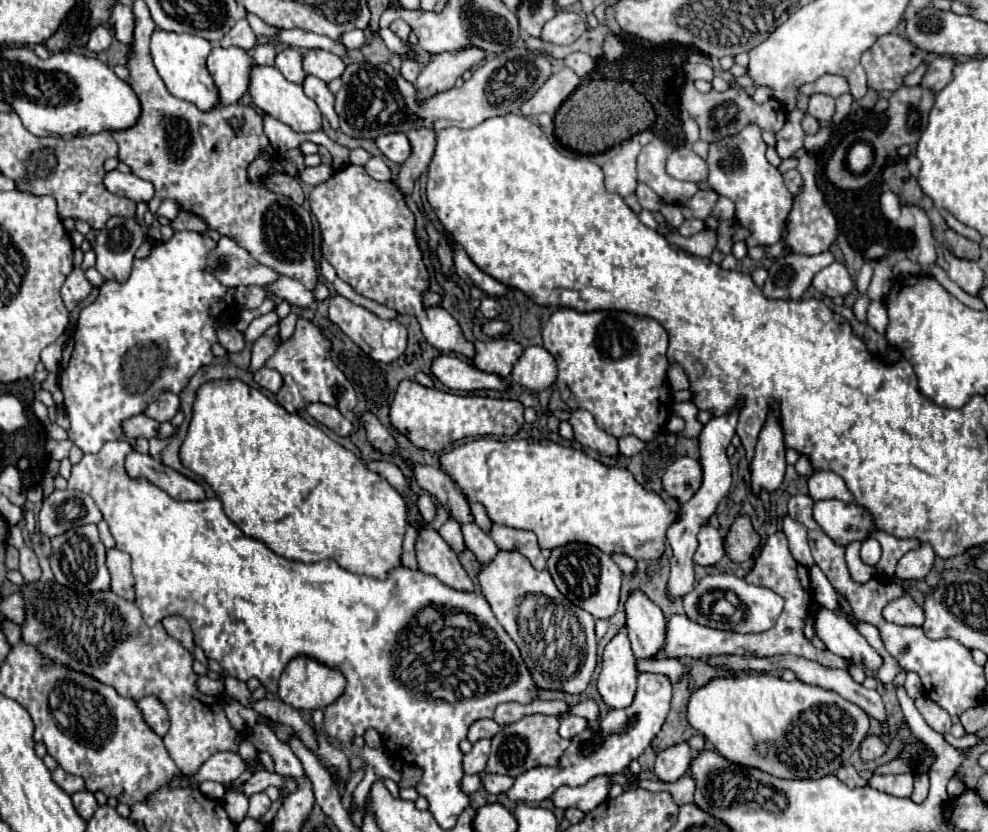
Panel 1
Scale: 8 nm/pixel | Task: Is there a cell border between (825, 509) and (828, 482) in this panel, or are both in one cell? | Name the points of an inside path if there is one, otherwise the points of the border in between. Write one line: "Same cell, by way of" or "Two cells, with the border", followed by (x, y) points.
Two cells, with the border (815, 501), (838, 499), (843, 500), (847, 503), (855, 503)

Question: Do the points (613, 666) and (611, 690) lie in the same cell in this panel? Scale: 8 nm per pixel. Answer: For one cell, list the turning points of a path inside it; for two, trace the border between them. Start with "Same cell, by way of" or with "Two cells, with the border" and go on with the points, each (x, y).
Same cell, by way of (617, 679)

